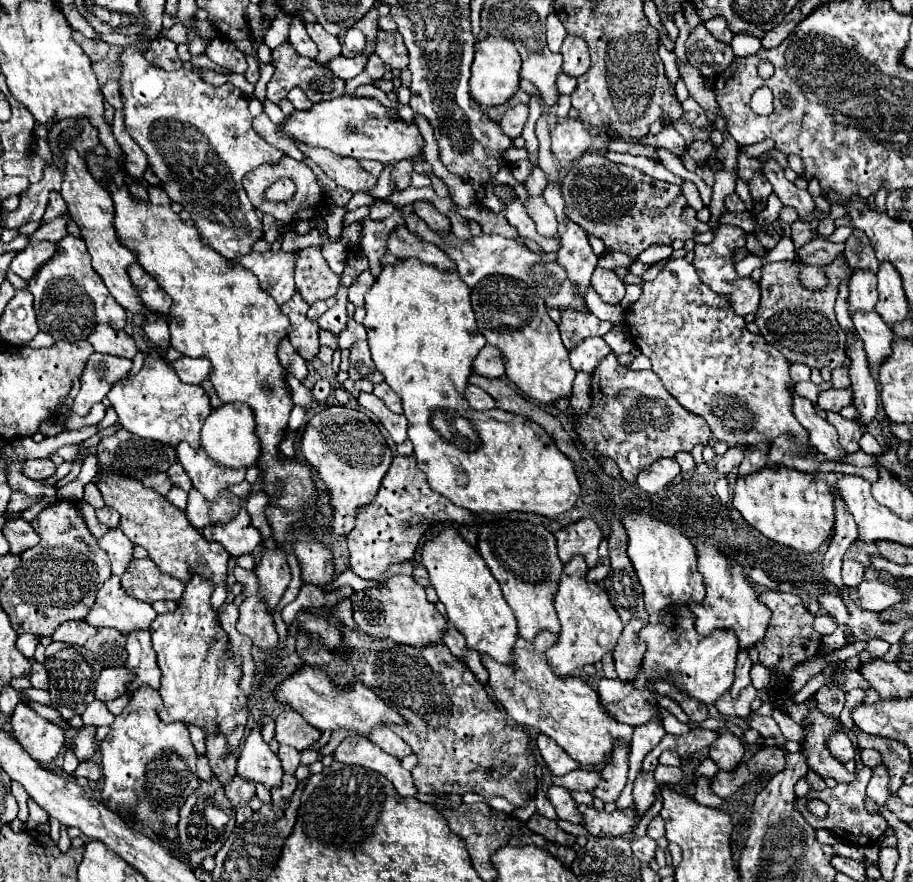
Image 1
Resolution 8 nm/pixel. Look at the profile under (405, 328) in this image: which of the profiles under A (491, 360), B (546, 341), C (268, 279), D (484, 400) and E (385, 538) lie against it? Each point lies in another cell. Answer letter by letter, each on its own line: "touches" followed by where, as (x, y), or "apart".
A: touches (475, 357)
B: touches (476, 318)
C: apart
D: touches (466, 399)
E: touches (439, 492)

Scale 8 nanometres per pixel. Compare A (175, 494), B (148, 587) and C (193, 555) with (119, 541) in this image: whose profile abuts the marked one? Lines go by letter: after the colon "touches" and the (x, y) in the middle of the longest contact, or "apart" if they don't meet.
A: apart
B: touches (127, 566)
C: touches (126, 536)

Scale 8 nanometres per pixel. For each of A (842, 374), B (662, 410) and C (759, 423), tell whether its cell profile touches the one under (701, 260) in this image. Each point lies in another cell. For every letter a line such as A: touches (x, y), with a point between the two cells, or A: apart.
A: apart
B: apart
C: touches (716, 292)

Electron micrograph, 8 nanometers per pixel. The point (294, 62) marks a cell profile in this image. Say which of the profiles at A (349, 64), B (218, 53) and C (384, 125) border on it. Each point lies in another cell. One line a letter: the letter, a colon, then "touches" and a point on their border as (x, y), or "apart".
A: touches (333, 73)
B: apart
C: touches (328, 99)

